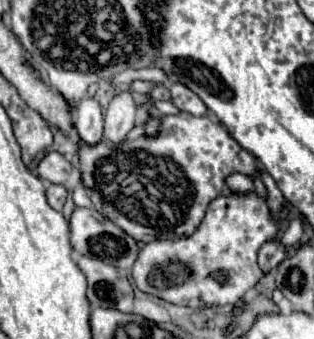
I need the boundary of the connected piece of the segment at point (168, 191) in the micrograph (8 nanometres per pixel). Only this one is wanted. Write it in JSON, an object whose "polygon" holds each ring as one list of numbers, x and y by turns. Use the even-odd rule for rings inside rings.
{"polygon":[[179,112,177,116,161,116,163,128,157,138,145,136,143,124,137,124,121,144,111,144,107,140,97,146,83,146,79,150,79,172,89,190,89,198,93,206,111,222,117,222,127,234,131,234,137,242,151,242,157,238,173,240,181,236,189,236,195,232,199,222,205,216,205,208,219,194,231,194,225,184,225,176,233,172,241,174,257,174,257,160,241,148,229,132,211,116,193,116,187,112]]}

